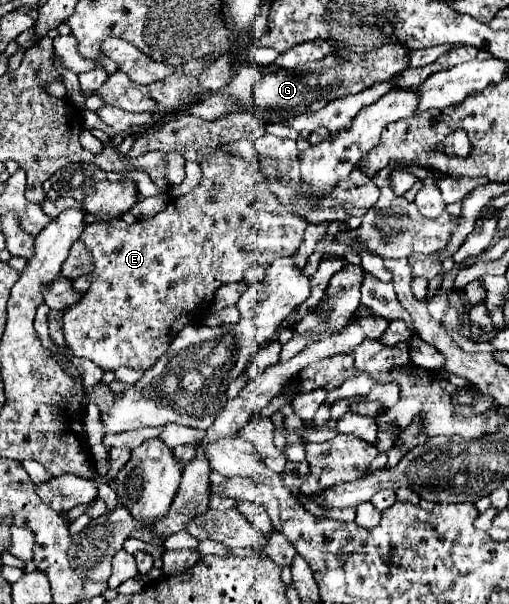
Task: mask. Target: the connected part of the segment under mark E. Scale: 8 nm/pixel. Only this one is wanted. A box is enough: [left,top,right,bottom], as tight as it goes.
[63,151,307,371]

